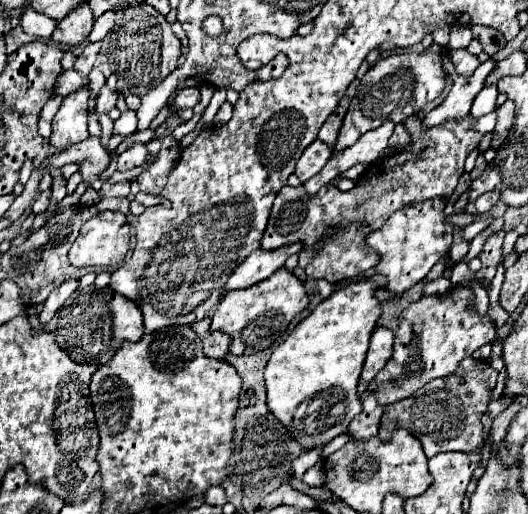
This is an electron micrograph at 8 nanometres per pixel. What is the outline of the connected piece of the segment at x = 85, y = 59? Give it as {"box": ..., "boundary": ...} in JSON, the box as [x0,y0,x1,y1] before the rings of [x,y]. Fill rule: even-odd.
{"box":[75,43,101,75],"boundary":[[[89,43],[89,45],[83,49],[83,53],[77,57],[77,61],[75,61],[75,71],[81,73],[81,75],[89,75],[91,69],[93,69],[93,63],[95,63],[95,59],[97,59],[99,49],[101,49],[101,43]]]}

